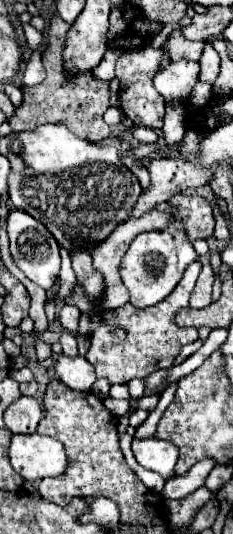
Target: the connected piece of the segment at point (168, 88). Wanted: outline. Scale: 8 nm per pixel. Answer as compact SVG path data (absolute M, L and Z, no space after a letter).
M179 60L179 62L171 62L164 70L159 70L153 78L153 85L167 102L185 102L197 84L197 78L199 78L199 62Z

